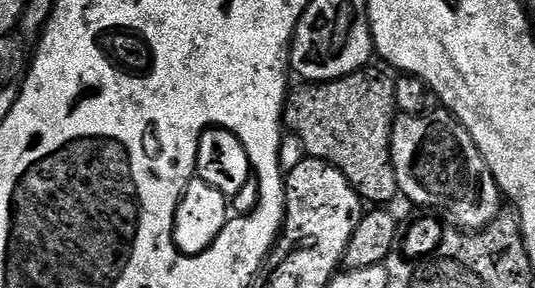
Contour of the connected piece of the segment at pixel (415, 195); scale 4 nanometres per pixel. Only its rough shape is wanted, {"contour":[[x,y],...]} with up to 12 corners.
{"contour":[[448,110],[398,115],[400,195],[466,233],[502,211],[485,156]]}

